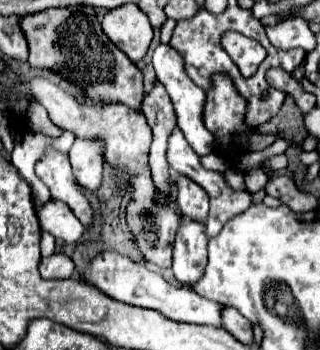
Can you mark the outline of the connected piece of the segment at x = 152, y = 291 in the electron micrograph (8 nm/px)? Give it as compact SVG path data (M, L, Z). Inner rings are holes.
M105 252L105 256L99 256L91 262L91 266L83 272L81 276L85 282L97 286L101 292L107 296L131 304L131 306L141 306L141 308L151 308L161 312L163 316L177 320L177 322L189 322L189 324L211 324L211 326L221 326L221 310L223 304L207 300L199 296L191 288L175 288L167 284L159 274L147 270L141 264L131 262L127 256L121 256L117 252Z

